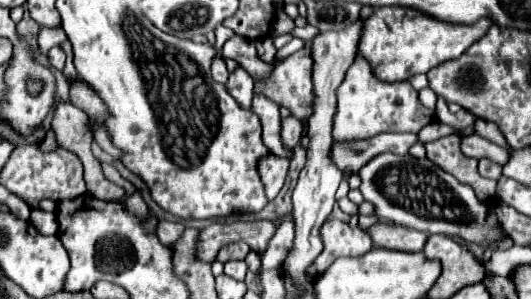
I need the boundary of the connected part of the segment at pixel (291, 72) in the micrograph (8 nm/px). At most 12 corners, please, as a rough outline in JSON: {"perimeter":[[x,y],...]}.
{"perimeter":[[312,56],[276,62],[266,94],[302,122],[312,112]]}

